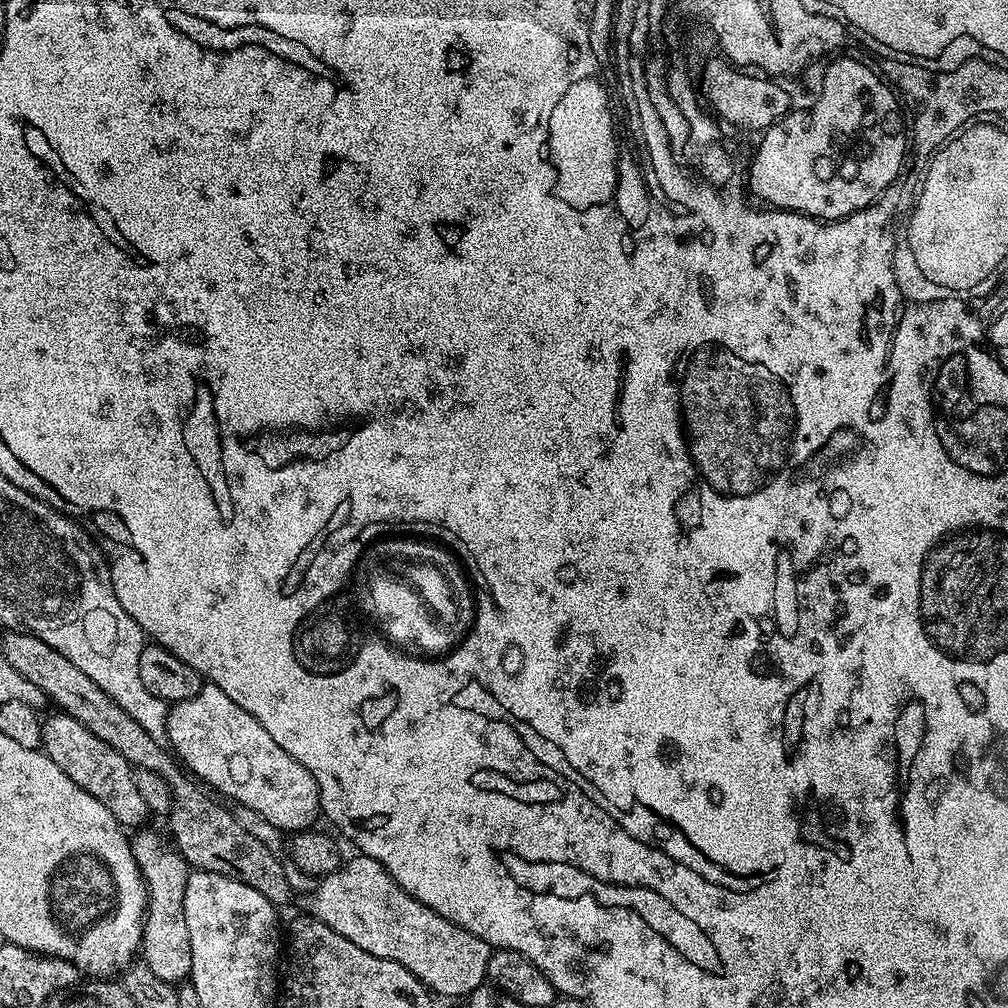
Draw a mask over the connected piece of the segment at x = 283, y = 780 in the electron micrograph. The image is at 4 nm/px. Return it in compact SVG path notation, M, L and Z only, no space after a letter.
M205 683L198 694L194 694L194 698L186 698L186 702L178 702L169 707L166 740L175 759L197 781L203 782L209 789L217 788L221 797L229 796L236 804L258 810L258 814L279 828L281 833L295 834L311 829L315 825L312 823L316 816L321 815L320 787L314 782L310 770L290 758L290 754L286 754L286 750L282 750L282 746L278 746L278 742L274 742L266 730L262 730L262 722L246 714L246 710L242 710L234 698L226 698L218 686Z

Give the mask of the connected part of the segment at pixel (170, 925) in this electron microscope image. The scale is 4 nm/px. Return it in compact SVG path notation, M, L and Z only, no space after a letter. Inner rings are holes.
M137 831L131 837L132 853L144 879L148 892L148 907L144 909L144 933L142 934L142 962L162 978L162 982L179 985L192 975L192 951L190 930L186 926L186 882L190 865L167 839L156 832Z

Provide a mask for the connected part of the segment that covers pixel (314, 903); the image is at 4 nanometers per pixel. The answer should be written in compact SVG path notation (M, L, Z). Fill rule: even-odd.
M356 854L356 857L349 862L348 868L341 866L329 876L319 881L316 892L312 892L304 900L303 911L311 916L313 920L330 926L342 938L350 938L354 946L362 946L366 954L374 954L378 958L386 958L390 962L398 962L410 974L414 974L424 984L425 988L431 990L437 997L460 996L467 998L471 992L479 988L488 980L488 967L493 954L493 947L482 938L470 934L470 930L462 930L454 922L442 918L430 906L415 900L374 858L363 854Z

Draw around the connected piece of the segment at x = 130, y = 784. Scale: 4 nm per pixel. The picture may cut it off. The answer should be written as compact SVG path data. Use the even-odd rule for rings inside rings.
M59 710L53 713L53 716L43 717L40 729L42 750L54 762L54 766L58 766L58 770L62 770L66 778L82 786L86 794L98 798L98 802L102 802L102 806L106 806L106 810L110 810L110 814L114 814L114 818L125 829L135 829L140 826L135 824L149 819L150 813L146 802L138 795L138 790L134 786L133 765L129 764L126 758L122 758L118 750L106 746L102 738L94 738L94 734L90 734L90 730L82 726L82 722L70 718Z

